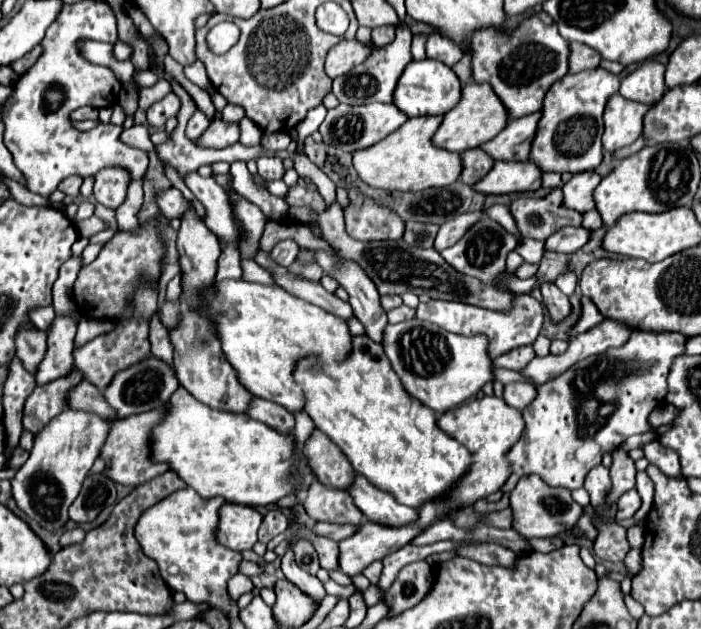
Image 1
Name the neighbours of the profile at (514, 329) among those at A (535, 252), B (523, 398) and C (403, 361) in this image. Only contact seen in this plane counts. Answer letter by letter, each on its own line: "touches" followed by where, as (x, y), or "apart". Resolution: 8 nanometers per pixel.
A: apart
B: apart
C: touches (458, 333)

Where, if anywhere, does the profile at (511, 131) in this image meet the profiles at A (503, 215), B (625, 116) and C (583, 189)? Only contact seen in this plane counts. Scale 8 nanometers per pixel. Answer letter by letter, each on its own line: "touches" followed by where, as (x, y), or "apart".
A: apart
B: apart
C: apart

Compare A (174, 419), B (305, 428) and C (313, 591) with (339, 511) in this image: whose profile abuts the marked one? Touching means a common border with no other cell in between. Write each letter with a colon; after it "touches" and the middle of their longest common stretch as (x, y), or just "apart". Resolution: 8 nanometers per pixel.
A: touches (308, 487)
B: apart
C: apart

